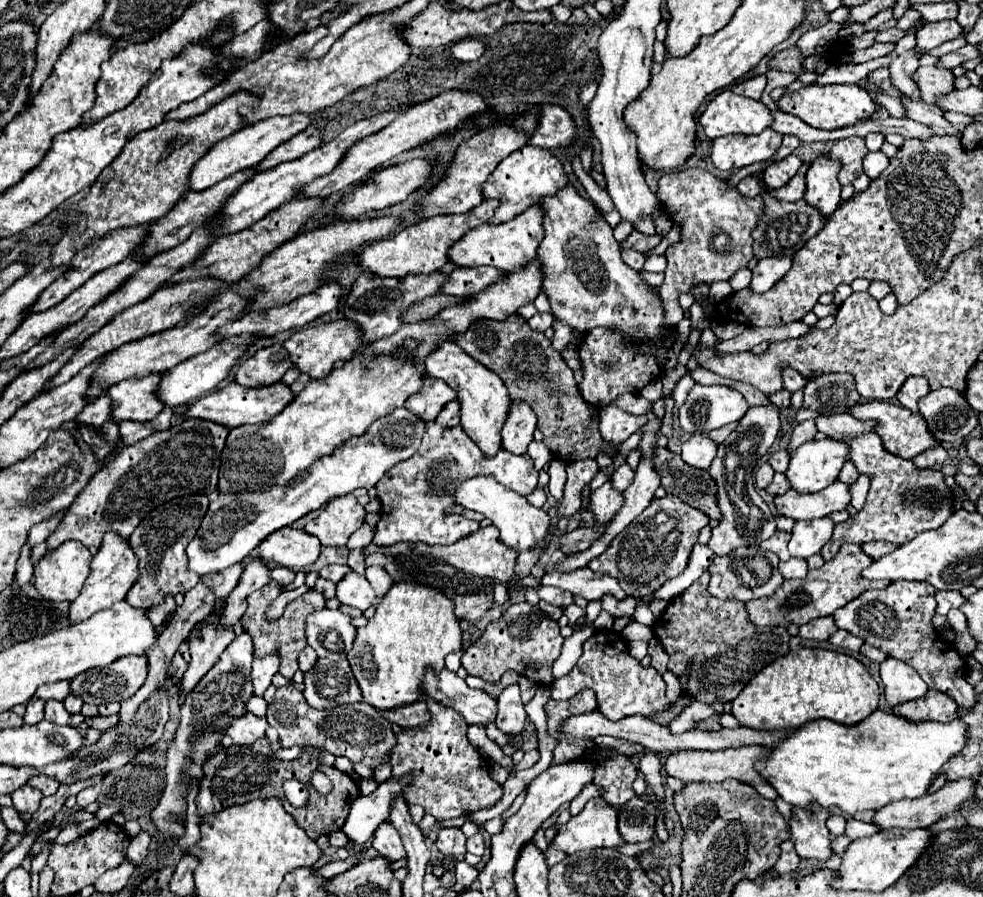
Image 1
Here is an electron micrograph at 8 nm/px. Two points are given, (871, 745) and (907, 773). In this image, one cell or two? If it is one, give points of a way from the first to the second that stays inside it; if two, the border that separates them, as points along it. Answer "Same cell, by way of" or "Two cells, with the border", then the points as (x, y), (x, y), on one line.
Same cell, by way of (899, 763)

